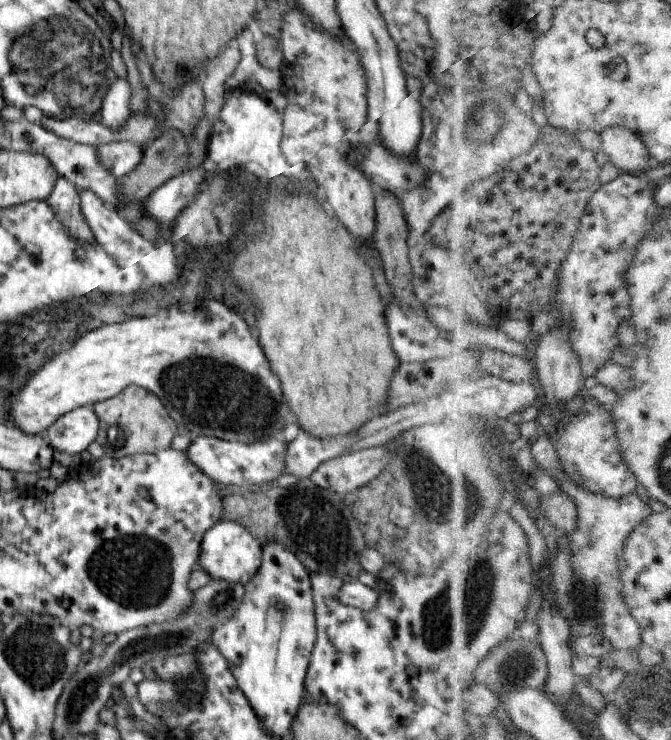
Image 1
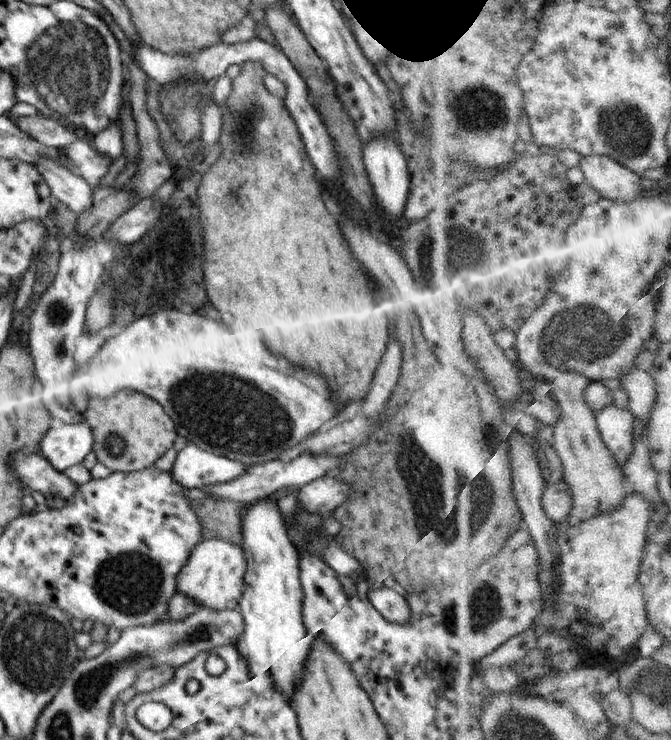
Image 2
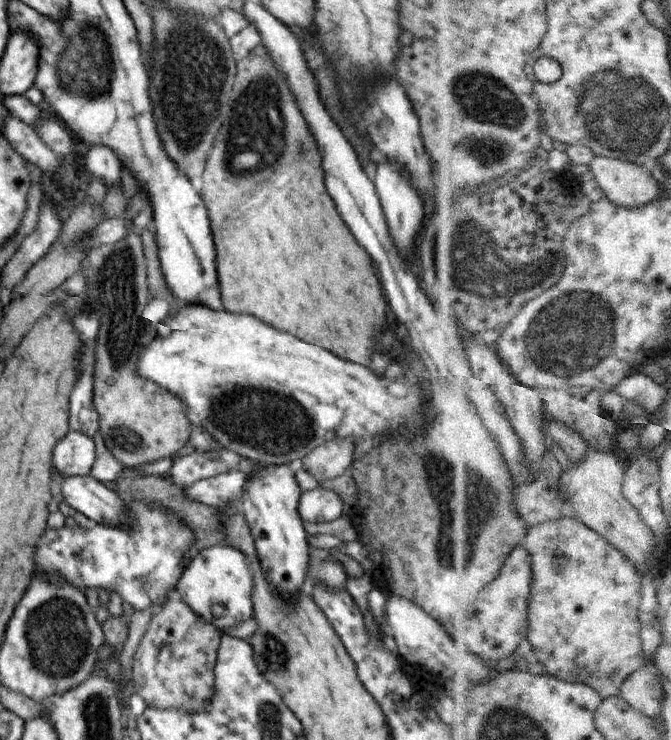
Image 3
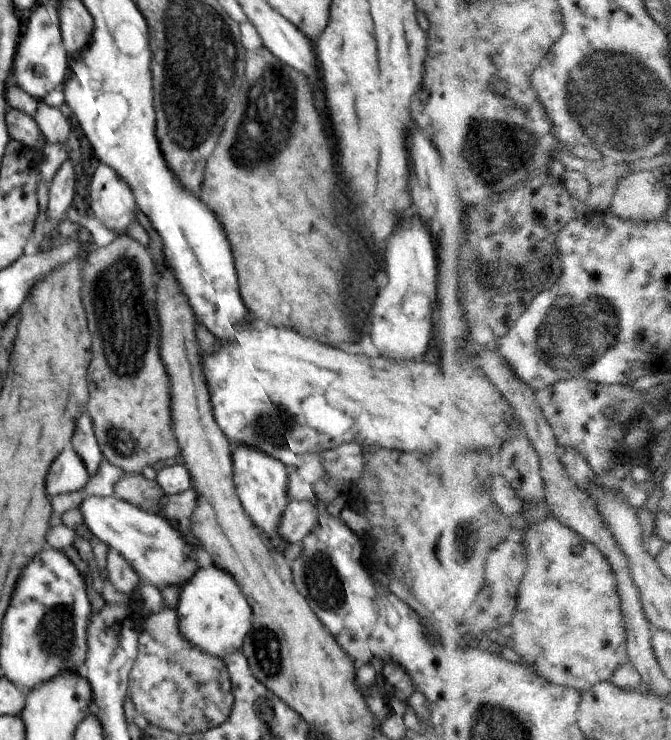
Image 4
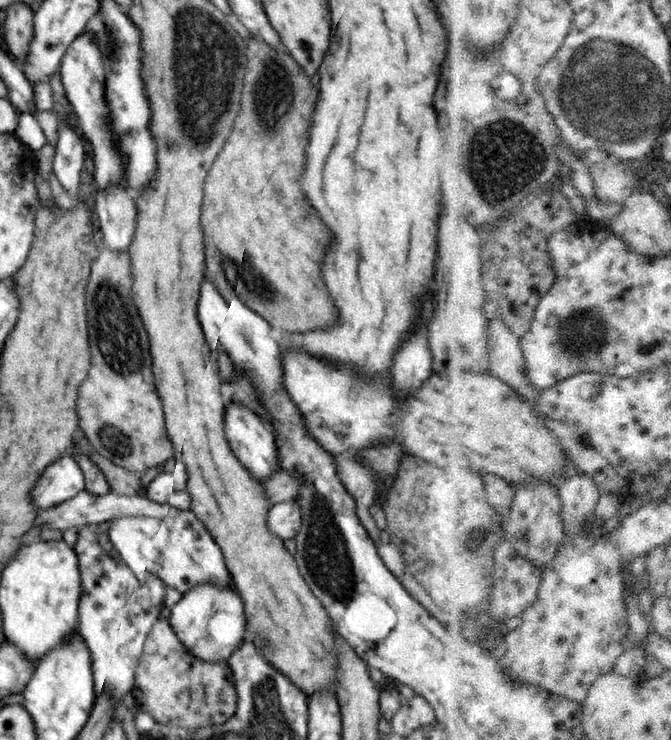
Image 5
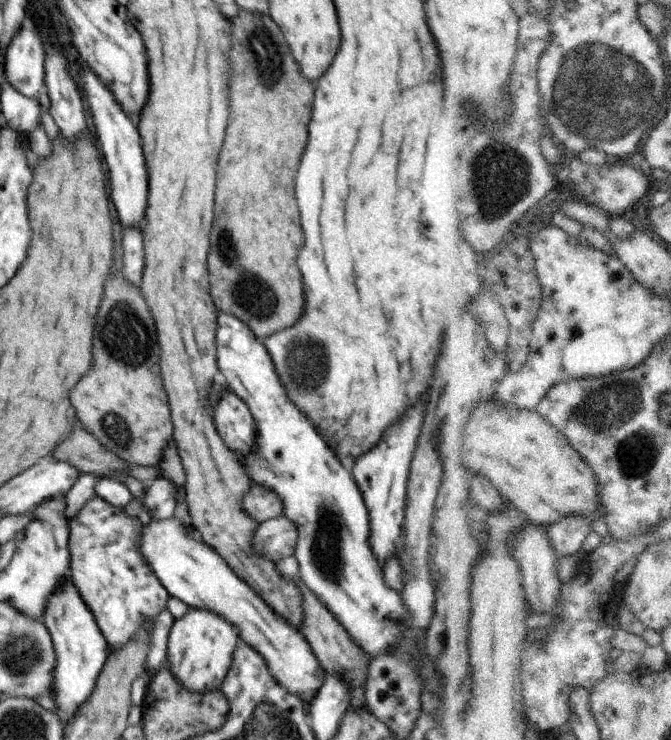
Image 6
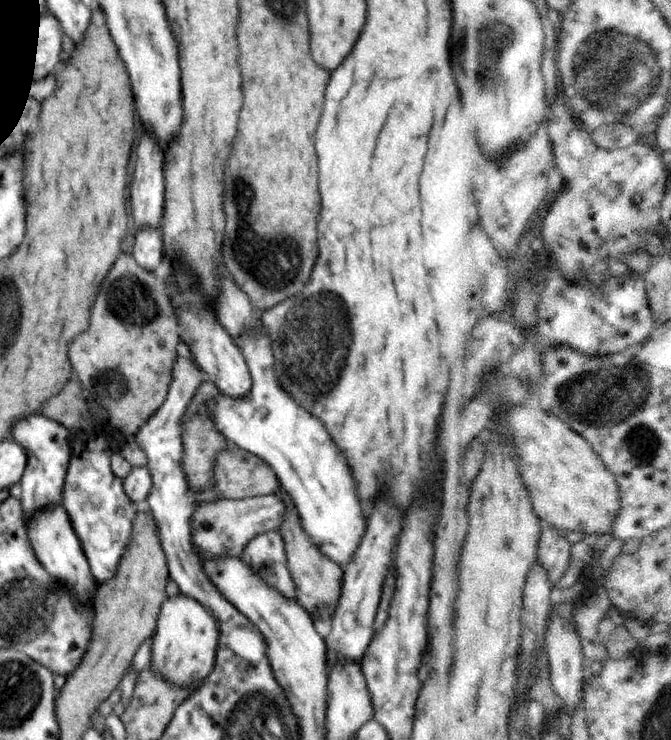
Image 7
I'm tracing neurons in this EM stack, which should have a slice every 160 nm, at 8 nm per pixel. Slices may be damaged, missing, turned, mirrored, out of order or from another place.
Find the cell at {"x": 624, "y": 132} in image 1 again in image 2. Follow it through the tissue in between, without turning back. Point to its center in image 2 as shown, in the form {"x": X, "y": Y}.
{"x": 613, "y": 180}

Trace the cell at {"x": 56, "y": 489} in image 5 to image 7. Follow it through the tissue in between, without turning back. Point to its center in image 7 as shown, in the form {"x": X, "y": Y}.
{"x": 2, "y": 467}

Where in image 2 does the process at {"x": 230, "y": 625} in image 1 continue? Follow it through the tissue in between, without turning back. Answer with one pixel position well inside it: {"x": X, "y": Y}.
{"x": 272, "y": 603}

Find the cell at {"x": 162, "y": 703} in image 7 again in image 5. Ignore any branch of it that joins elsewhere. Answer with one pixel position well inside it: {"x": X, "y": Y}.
{"x": 172, "y": 686}

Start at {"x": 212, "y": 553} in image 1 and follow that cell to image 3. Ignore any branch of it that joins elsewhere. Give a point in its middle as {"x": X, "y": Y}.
{"x": 218, "y": 584}

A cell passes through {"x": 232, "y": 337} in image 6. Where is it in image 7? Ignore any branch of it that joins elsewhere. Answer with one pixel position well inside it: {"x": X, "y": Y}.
{"x": 295, "y": 445}

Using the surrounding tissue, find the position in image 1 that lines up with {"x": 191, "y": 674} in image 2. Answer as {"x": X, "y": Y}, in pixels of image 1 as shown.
{"x": 199, "y": 666}

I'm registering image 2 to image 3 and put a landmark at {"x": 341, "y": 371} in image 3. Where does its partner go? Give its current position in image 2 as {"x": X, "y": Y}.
{"x": 331, "y": 373}

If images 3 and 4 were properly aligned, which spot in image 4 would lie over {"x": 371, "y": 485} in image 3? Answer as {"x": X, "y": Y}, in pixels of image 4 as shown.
{"x": 360, "y": 477}

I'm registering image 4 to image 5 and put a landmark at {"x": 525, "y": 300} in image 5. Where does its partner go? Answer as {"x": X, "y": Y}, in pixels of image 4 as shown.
{"x": 519, "y": 300}

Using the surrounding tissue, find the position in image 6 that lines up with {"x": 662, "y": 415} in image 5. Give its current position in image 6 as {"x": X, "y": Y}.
{"x": 659, "y": 421}

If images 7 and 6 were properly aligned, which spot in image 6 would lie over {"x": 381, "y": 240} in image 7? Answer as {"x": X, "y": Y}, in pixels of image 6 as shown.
{"x": 370, "y": 265}

